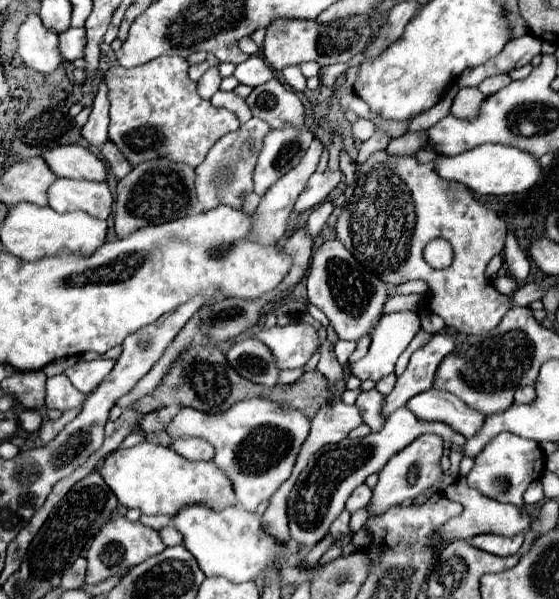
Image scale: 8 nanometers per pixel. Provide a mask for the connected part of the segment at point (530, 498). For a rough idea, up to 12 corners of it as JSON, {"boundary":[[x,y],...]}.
{"boundary":[[529,485],[525,503],[533,505],[543,501],[543,487]]}

